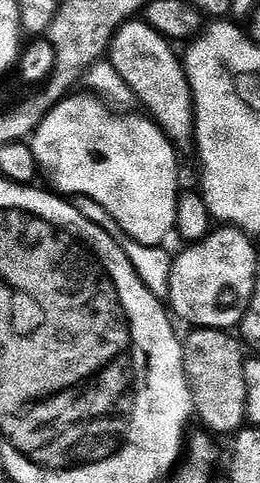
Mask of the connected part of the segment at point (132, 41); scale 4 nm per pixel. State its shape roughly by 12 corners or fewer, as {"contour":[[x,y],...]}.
{"contour":[[140,18],[108,60],[173,141],[195,139],[183,59]]}

